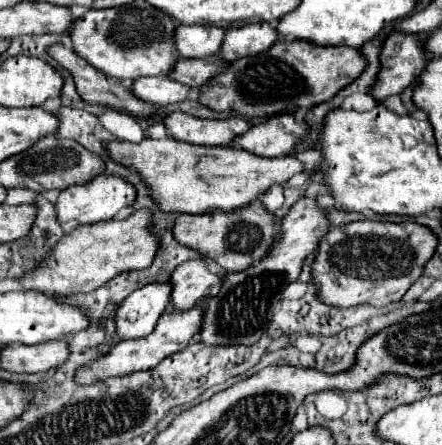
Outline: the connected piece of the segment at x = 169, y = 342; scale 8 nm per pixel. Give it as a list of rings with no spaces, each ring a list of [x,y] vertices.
[[[203,305],[193,307],[193,311],[171,311],[171,313],[167,311],[167,313],[163,313],[159,323],[157,323],[157,327],[155,327],[155,331],[151,335],[117,343],[107,355],[103,355],[97,361],[81,367],[77,371],[77,375],[75,375],[77,381],[87,385],[87,383],[93,383],[93,381],[105,379],[105,377],[119,377],[119,375],[125,375],[125,373],[153,369],[165,357],[185,349],[191,343],[191,339],[195,339],[201,333],[201,319],[203,319],[203,315],[205,315],[205,307]]]

